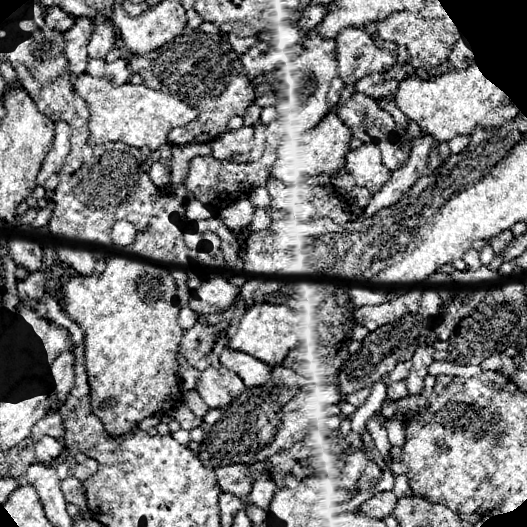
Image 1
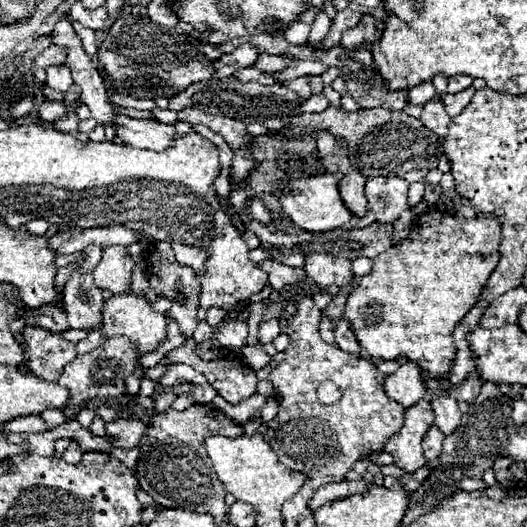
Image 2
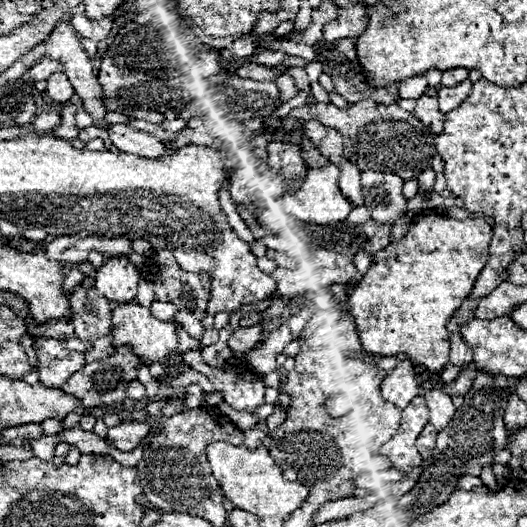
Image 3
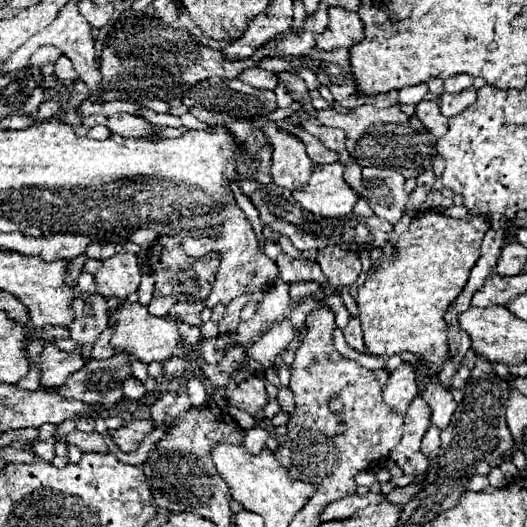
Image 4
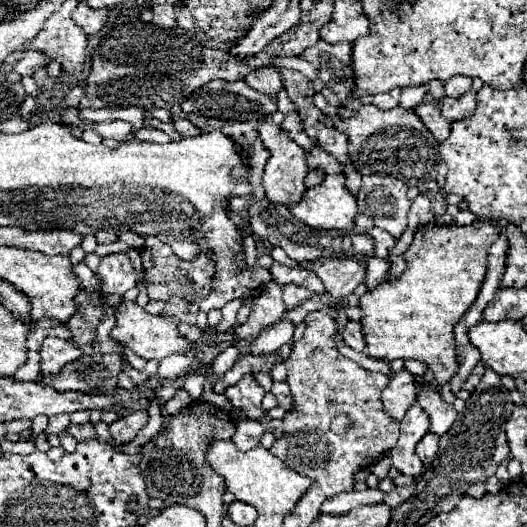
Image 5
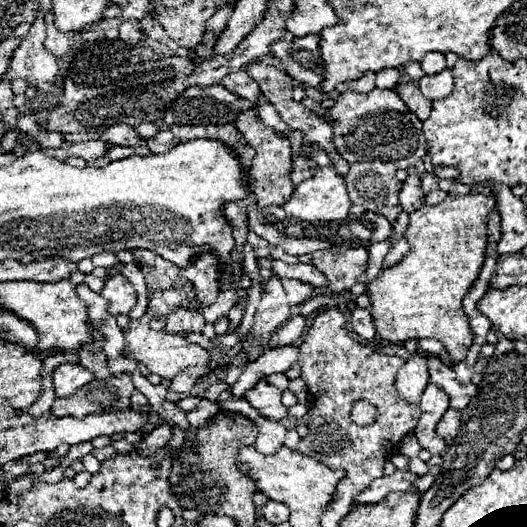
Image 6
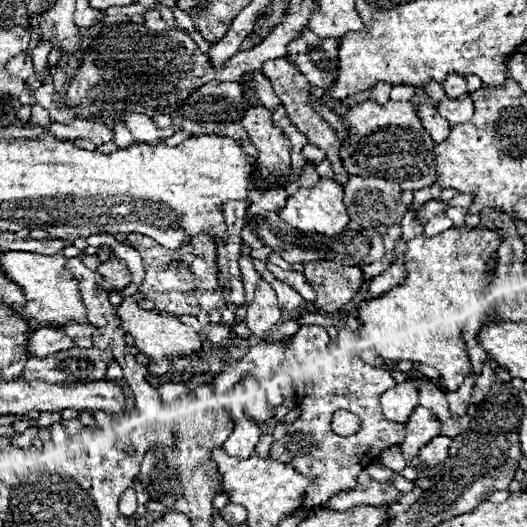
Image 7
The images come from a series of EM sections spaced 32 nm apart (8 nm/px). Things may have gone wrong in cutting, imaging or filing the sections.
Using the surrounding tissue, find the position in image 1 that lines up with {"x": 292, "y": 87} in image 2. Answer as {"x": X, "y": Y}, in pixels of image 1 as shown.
{"x": 363, "y": 390}

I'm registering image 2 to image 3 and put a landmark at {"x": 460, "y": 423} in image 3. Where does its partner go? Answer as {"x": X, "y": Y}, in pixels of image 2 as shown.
{"x": 465, "y": 426}

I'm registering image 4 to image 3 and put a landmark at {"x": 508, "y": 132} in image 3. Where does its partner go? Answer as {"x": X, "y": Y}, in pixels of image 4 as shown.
{"x": 509, "y": 136}

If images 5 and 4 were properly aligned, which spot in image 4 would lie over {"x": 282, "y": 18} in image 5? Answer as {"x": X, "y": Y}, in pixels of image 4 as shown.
{"x": 274, "y": 21}

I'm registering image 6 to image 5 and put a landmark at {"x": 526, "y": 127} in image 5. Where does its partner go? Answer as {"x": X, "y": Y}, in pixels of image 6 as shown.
{"x": 506, "y": 94}

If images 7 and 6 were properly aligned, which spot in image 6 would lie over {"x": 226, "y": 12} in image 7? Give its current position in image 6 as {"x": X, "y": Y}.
{"x": 198, "y": 16}

